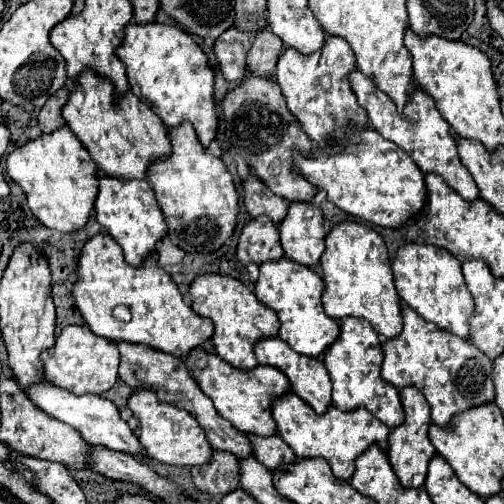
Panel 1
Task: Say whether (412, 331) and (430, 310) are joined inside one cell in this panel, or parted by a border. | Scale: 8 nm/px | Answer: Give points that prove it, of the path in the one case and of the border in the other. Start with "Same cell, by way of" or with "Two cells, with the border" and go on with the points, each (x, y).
Two cells, with the border (402, 304), (412, 307), (425, 321), (435, 324), (439, 329), (470, 341)

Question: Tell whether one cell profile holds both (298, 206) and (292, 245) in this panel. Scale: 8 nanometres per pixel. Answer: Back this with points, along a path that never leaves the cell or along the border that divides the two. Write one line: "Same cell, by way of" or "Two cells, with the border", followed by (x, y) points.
Same cell, by way of (285, 243)

